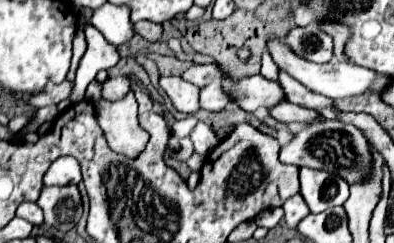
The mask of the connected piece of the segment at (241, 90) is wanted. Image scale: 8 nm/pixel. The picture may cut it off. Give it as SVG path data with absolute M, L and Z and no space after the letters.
M219 65L223 71L223 89L239 101L239 105L245 109L245 111L251 111L255 113L257 109L265 107L265 109L273 109L275 105L279 105L279 101L285 99L285 91L281 87L279 81L265 81L265 77L259 73L259 75L253 75L253 77L247 77L243 81L231 81L229 74L225 71L222 65Z

